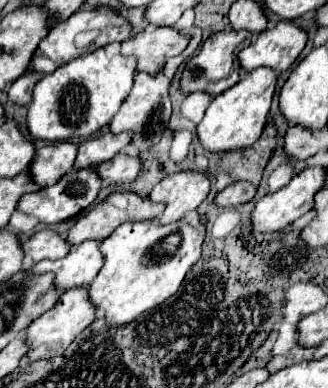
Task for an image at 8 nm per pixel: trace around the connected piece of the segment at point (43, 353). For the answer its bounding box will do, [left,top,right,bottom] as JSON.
[26,287,96,361]

